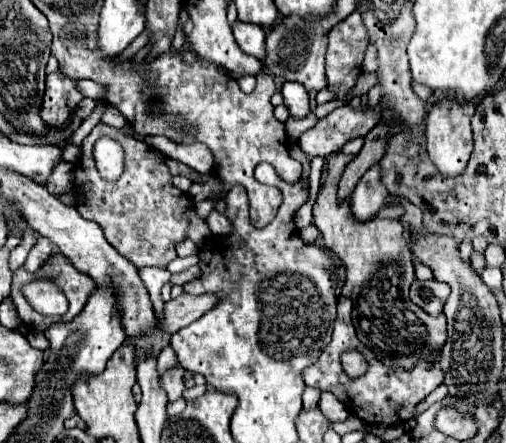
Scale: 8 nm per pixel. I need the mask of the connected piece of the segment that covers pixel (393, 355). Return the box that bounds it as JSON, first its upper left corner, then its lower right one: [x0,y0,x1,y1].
[313,152,447,368]

